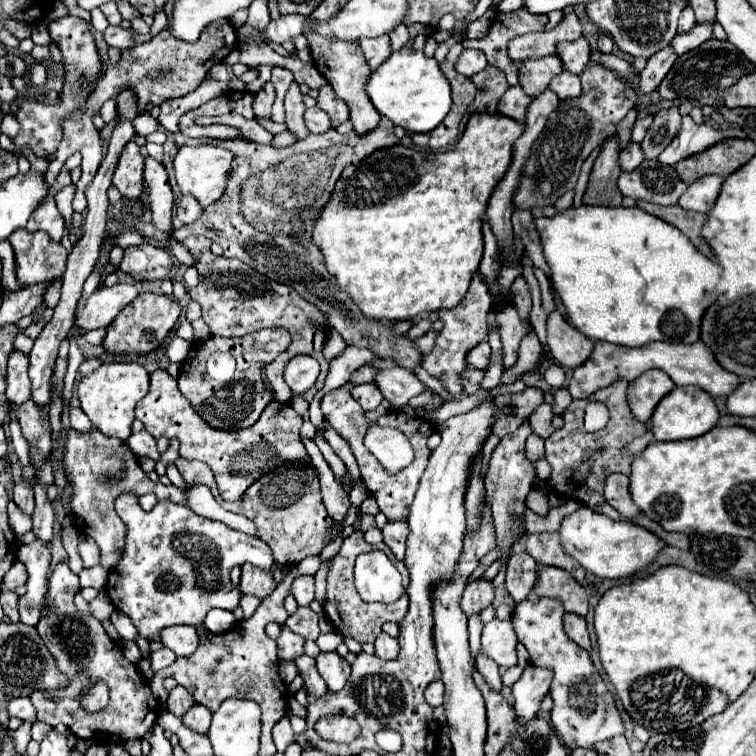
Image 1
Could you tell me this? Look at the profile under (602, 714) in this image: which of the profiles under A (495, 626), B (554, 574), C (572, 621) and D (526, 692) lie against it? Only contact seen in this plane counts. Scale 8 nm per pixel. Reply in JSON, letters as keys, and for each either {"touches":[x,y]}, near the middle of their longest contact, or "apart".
{"A":{"touches":[514,630]},"B":{"touches":[552,597]},"C":{"touches":[570,637]},"D":{"touches":[546,667]}}

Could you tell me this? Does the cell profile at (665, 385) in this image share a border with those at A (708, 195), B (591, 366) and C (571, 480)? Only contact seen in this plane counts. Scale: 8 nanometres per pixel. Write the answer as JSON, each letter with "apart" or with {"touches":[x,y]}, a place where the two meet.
{"A":"apart","B":{"touches":[660,370]},"C":{"touches":[629,408]}}

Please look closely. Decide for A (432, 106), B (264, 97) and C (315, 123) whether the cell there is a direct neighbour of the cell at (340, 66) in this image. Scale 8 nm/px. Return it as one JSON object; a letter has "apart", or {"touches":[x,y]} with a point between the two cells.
{"A":{"touches":[367,95]},"B":"apart","C":"apart"}

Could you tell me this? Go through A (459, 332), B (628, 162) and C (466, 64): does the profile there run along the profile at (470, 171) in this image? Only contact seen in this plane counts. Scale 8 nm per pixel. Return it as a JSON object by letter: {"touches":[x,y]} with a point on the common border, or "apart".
{"A":{"touches":[462,299]},"B":"apart","C":"apart"}

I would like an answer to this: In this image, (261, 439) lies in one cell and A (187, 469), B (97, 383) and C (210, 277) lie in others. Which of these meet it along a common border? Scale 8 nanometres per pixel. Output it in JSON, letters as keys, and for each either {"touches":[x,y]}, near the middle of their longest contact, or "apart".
{"A":{"touches":[202,462]},"B":{"touches":[144,397]},"C":{"touches":[281,402]}}

